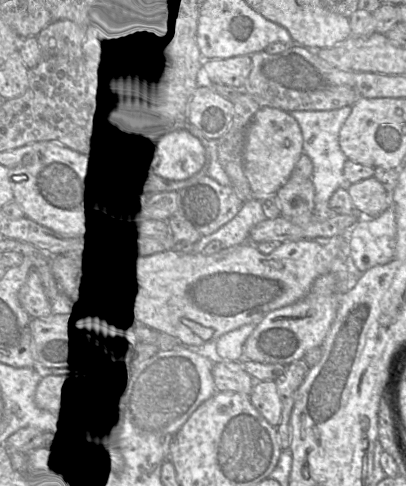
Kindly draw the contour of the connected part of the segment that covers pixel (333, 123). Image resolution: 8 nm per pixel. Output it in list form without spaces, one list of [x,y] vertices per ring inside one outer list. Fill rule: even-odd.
[[[351,106],[326,111],[292,111],[289,113],[300,126],[303,136],[303,153],[311,159],[313,164],[311,177],[315,189],[313,219],[324,221],[335,214],[329,207],[332,194],[338,188],[346,186],[344,164],[347,158],[339,145],[339,133],[351,114]]]

